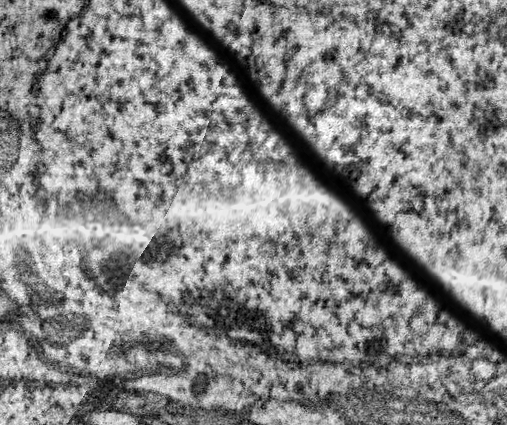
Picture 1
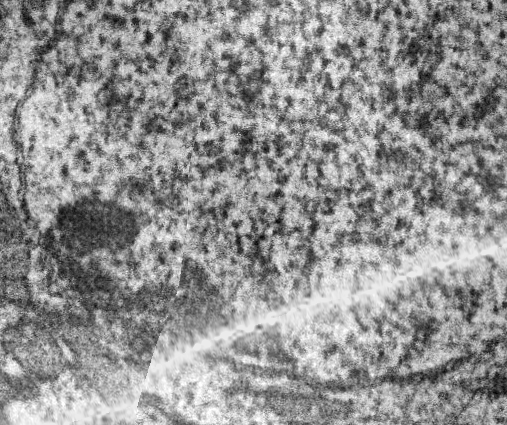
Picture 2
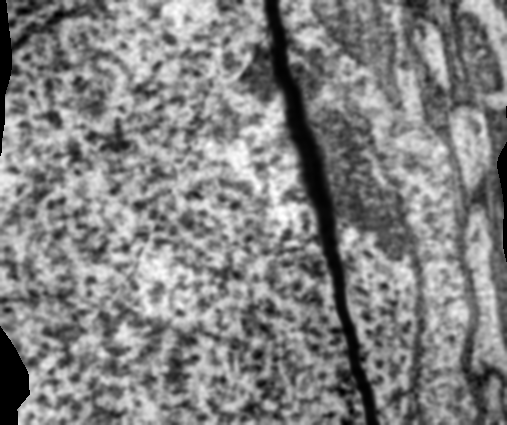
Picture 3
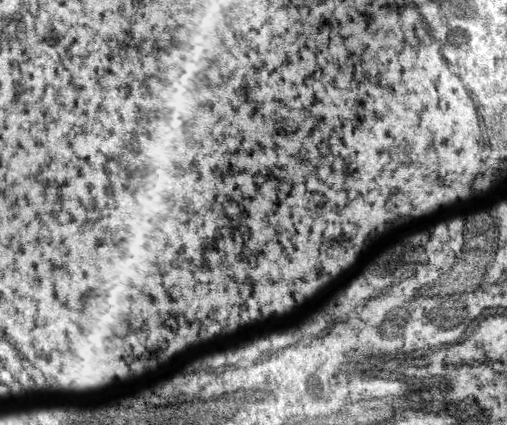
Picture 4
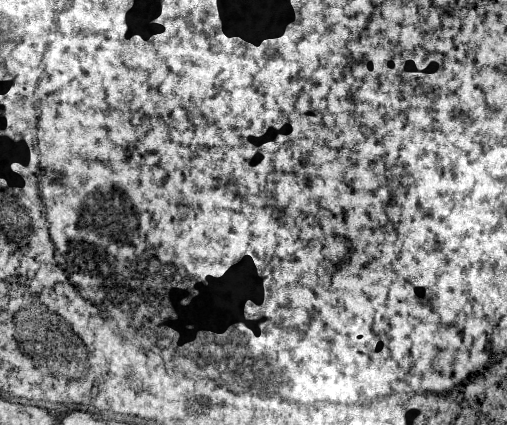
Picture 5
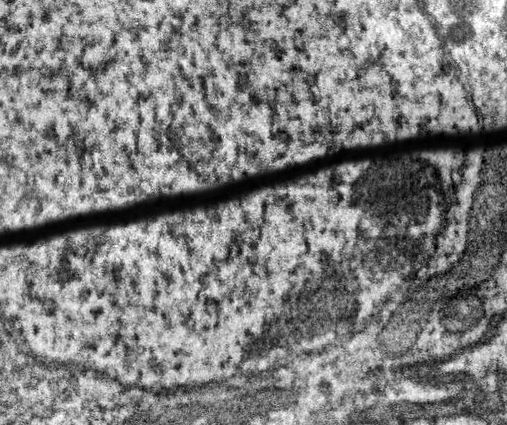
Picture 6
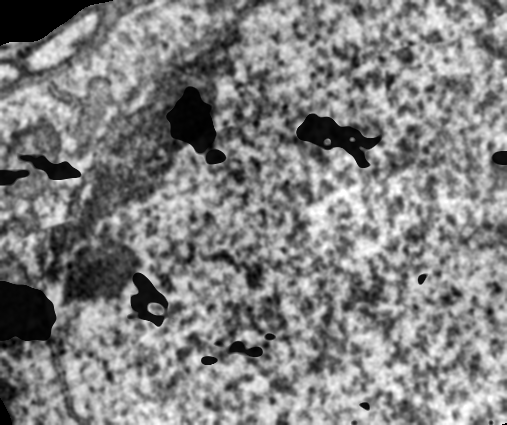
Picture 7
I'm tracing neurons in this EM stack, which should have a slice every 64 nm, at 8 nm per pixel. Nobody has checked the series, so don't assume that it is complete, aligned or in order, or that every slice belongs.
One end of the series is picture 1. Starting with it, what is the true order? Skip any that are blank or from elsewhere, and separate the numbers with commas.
1, 4, 6, 2, 7, 5, 3

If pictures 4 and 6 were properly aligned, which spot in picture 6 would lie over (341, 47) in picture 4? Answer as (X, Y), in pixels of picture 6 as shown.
(340, 38)

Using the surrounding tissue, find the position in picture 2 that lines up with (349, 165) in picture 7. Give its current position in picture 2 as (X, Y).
(374, 211)

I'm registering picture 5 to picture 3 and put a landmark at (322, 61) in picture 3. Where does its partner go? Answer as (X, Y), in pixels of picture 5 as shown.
(92, 315)

